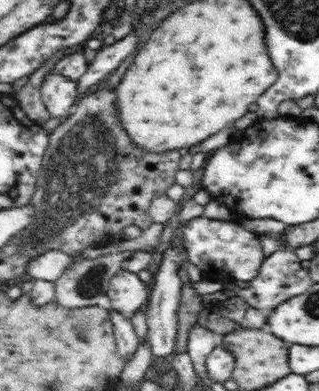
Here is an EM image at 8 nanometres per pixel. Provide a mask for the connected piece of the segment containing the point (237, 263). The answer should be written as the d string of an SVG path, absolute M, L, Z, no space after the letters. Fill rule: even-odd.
M196 217L183 227L182 247L188 254L188 261L202 273L224 271L226 276L236 280L250 281L258 276L264 261L261 241L254 232L246 230L236 221L218 221L208 217Z

